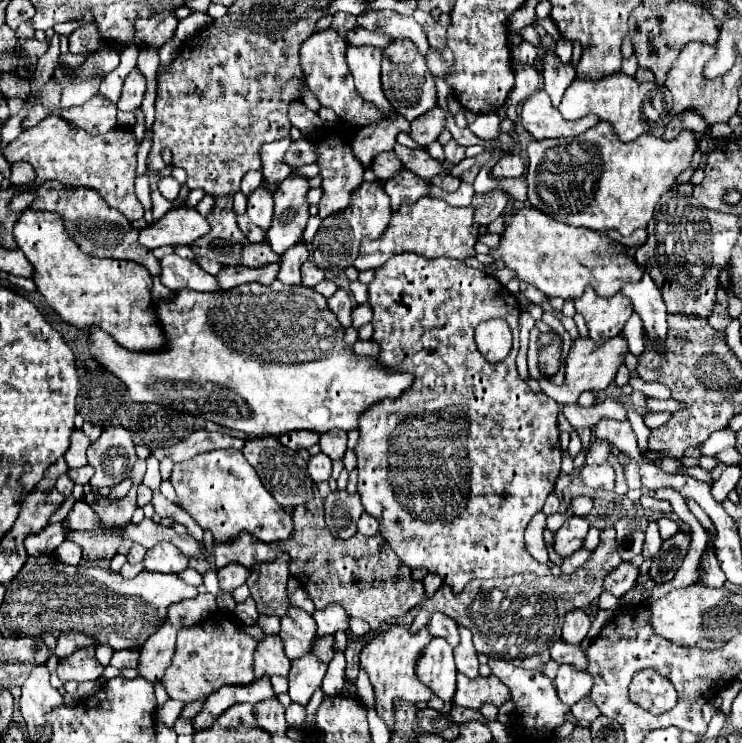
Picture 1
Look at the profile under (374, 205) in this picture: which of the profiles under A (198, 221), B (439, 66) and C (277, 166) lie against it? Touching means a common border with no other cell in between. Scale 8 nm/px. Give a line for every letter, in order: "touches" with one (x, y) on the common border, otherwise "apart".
A: apart
B: apart
C: apart

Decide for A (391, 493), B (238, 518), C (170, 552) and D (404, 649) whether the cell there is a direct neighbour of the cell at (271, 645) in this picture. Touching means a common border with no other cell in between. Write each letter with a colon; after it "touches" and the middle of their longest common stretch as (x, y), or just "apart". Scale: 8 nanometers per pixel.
A: apart
B: apart
C: apart
D: apart

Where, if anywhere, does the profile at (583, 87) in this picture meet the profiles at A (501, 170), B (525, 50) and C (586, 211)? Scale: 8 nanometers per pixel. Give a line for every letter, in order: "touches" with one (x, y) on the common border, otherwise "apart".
A: apart
B: apart
C: touches (617, 134)

